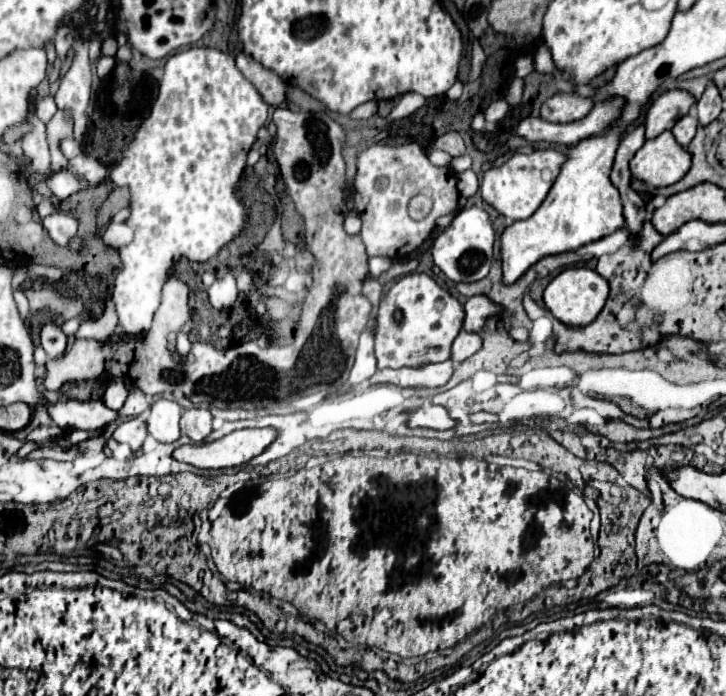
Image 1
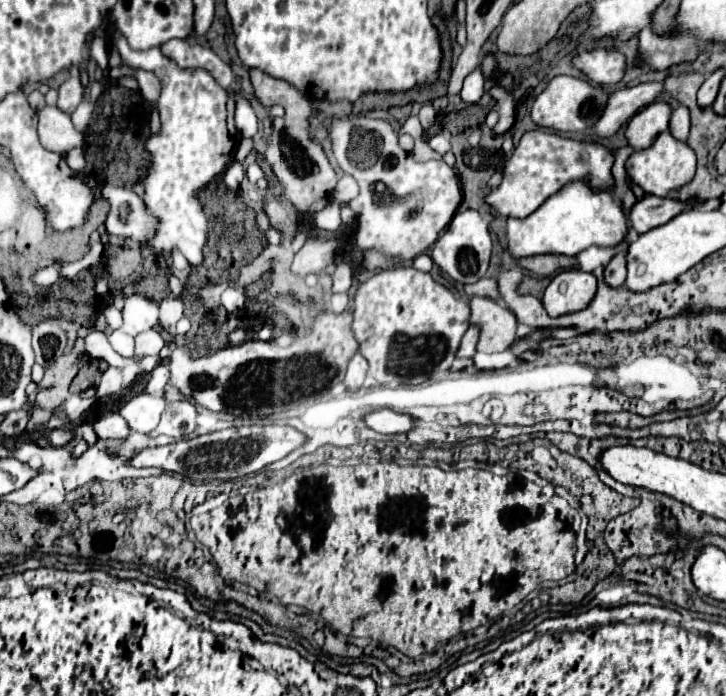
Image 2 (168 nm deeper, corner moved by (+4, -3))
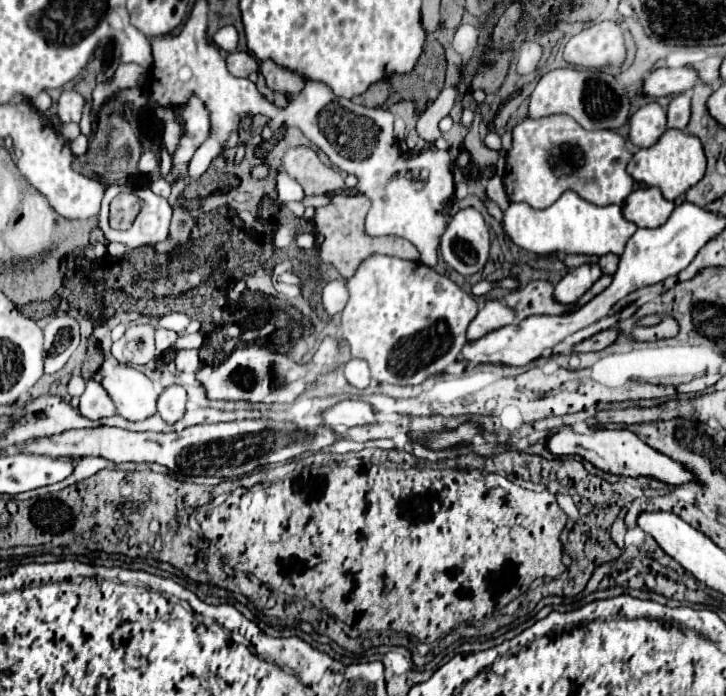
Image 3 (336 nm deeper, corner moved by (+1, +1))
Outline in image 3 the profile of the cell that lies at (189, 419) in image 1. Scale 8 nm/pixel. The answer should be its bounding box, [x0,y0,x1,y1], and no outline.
[157,384,187,424]

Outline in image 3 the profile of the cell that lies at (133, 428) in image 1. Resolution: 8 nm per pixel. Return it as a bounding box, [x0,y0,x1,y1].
[79,380,115,420]

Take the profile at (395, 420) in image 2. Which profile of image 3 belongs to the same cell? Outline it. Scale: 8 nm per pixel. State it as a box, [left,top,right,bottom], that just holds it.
[321,400,373,428]

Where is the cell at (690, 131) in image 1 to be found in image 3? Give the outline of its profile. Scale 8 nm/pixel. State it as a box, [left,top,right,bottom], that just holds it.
[667,94,691,130]

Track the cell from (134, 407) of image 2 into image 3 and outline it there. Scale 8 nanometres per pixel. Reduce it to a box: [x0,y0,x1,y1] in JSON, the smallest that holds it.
[101,364,159,420]

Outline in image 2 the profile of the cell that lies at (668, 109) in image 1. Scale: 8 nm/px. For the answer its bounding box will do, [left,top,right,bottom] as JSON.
[626,102,672,150]

